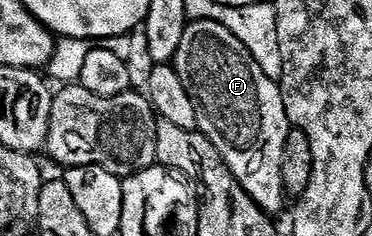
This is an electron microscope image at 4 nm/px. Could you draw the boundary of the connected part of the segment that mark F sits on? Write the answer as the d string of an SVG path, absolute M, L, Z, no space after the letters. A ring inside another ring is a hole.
M212 19L188 22L173 66L195 103L198 130L213 141L241 189L253 197L263 212L278 217L289 202L283 190L283 154L287 135L293 129L285 113L280 84L264 73L249 49L225 25Z

